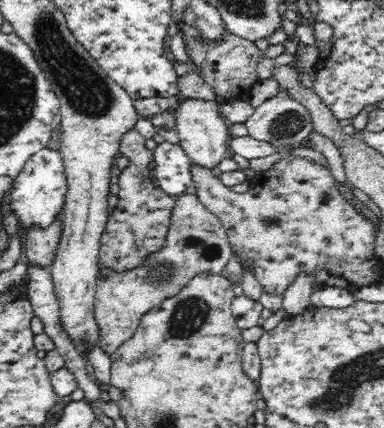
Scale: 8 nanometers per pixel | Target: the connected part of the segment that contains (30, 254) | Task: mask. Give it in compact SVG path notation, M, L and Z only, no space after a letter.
M56 217L46 228L32 225L26 232L24 244L28 265L49 267L56 256L61 237L61 217Z

